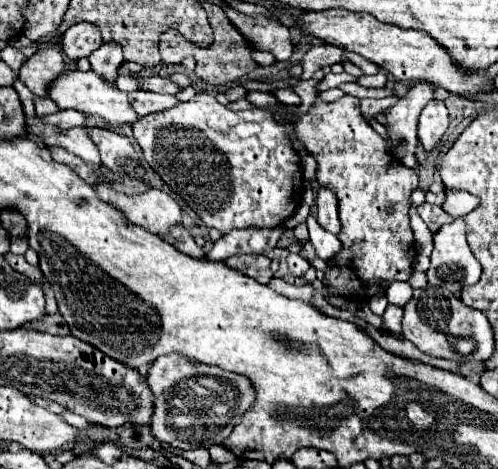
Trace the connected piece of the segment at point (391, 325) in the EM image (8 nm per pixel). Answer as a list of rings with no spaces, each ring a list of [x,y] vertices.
[[[389,304],[383,318],[383,328],[385,332],[389,332],[391,336],[395,336],[397,340],[403,340],[403,330],[401,330],[401,318],[403,318],[403,308]]]

